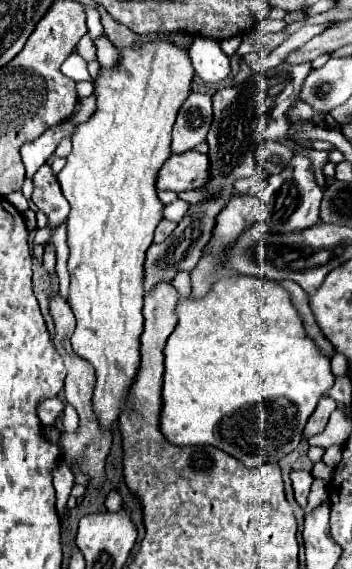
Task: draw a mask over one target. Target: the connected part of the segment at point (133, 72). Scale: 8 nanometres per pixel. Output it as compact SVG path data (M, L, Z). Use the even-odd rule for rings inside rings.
M170 40L136 42L120 50L116 68L100 68L98 78L92 80L96 96L96 112L88 122L78 124L72 134L72 152L64 170L58 174L62 194L70 202L68 214L68 246L70 246L70 306L76 316L76 330L72 334L72 350L88 360L96 370L94 410L100 424L112 430L124 408L126 392L136 376L140 364L140 334L144 326L142 298L144 298L144 250L152 244L156 226L162 220L164 204L156 196L156 176L162 164L170 158L170 132L176 114L192 92L194 68L190 64L188 48Z

